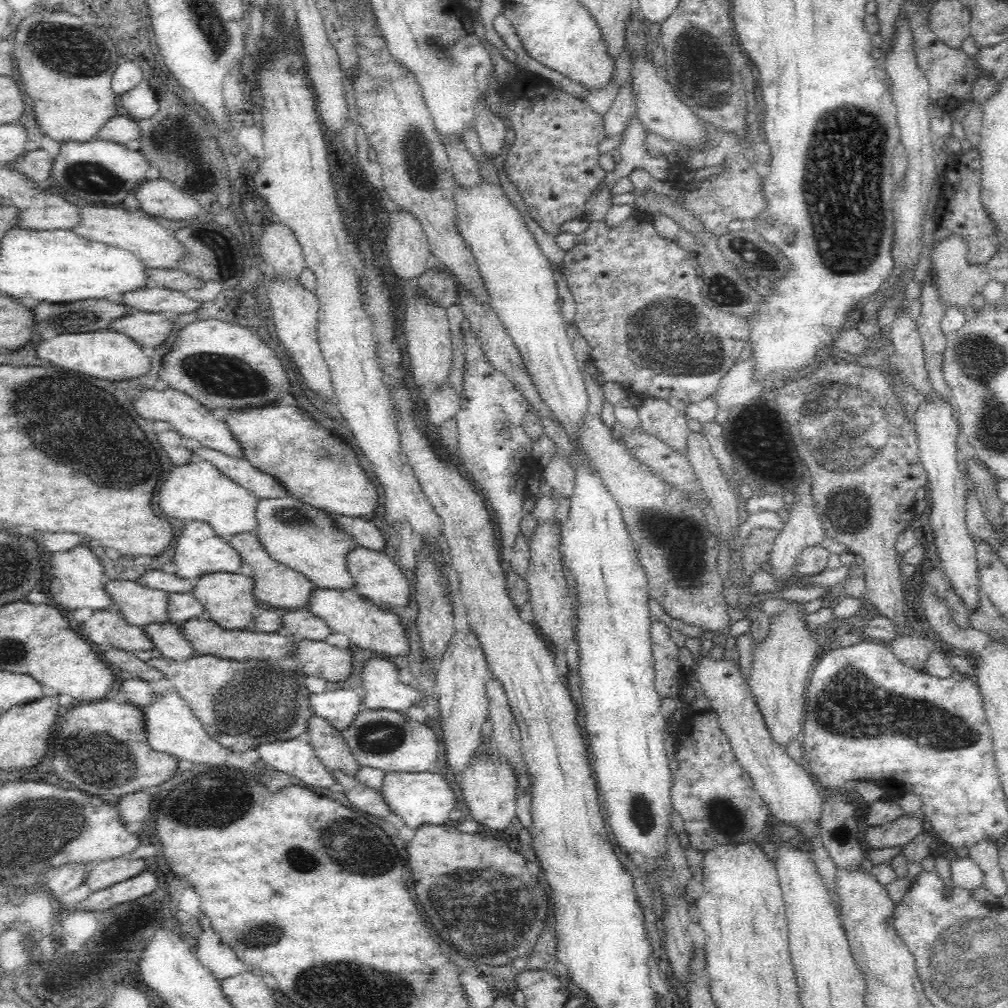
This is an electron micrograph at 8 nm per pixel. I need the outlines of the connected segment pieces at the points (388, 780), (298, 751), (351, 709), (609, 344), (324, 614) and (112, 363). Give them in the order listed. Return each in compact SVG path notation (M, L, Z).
M434 769L426 772L387 772L378 789L392 813L401 816L407 827L417 829L422 824L444 824L450 822L450 812L456 811L456 796L450 782L442 774L434 774Z
M296 737L262 744L256 750L260 752L260 766L266 769L291 774L318 791L337 787L332 770L316 756L310 742Z
M342 688L318 694L312 693L310 701L315 715L330 721L332 727L340 732L354 723L359 712L364 710L363 698L360 698L354 689Z
M634 211L626 221L611 227L606 224L604 219L593 220L589 221L588 227L582 233L577 234L576 245L563 258L562 270L569 291L575 300L574 324L592 348L589 360L593 361L597 370L602 374L604 382L618 382L630 395L638 396L638 398L646 395L667 400L670 396L676 396L685 403L698 402L717 392L720 381L736 364L736 360L740 358L740 352L744 350L744 345L747 345L751 338L752 324L748 317L727 313L718 308L710 308L703 301L701 295L702 267L698 264L696 256L686 252L684 248L680 248L677 241L664 239L654 229L654 223L650 216L644 212Z
M316 588L306 608L324 619L333 633L346 634L350 638L351 646L379 652L387 658L406 656L410 652L408 631L402 626L399 611L380 608L354 591Z
M104 329L101 331L59 334L52 340L44 340L38 346L38 357L60 368L72 368L94 378L126 380L144 376L150 370L150 358L144 356L142 345L128 335Z

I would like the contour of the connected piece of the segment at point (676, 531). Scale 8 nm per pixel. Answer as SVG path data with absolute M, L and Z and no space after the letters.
M586 412L573 434L620 508L648 579L651 599L658 601L672 618L703 631L710 630L716 634L715 639L724 641L733 622L726 612L723 580L716 569L719 541L710 533L702 510L629 456L624 444L604 425L599 415Z

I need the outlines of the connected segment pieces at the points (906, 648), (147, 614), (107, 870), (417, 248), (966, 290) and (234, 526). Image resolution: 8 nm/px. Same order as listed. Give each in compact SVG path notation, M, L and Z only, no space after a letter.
M908 634L896 636L890 647L900 660L910 661L916 669L926 671L926 659L931 651L938 649L938 643L935 637L921 638L918 634Z
M117 577L108 580L105 588L128 624L144 627L168 621L168 592Z
M119 856L94 863L84 884L87 884L92 892L96 892L104 885L110 885L112 881L128 880L128 878L140 874L142 870L146 870L144 860L132 860L127 856Z
M400 209L391 214L387 227L386 254L396 276L408 280L427 271L425 262L431 253L428 237L421 222Z
M952 234L949 240L940 241L931 251L930 262L932 269L936 271L936 287L939 288L942 301L948 305L948 309L956 305L962 307L972 304L974 296L980 294L981 288L991 279L986 264L968 264L968 244L963 238Z
M195 459L186 465L176 465L158 490L158 500L164 516L212 525L216 535L228 538L239 533L254 533L258 528L259 497L226 477L211 461Z

